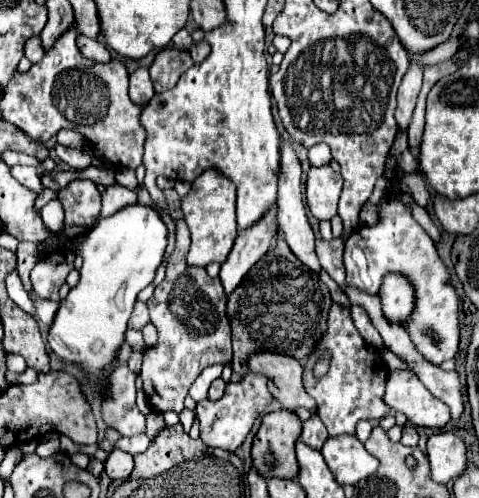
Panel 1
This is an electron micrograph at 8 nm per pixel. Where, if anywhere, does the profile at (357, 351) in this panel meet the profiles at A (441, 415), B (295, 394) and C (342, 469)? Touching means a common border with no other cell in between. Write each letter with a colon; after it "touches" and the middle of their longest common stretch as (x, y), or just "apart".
A: touches (384, 392)
B: touches (304, 386)
C: touches (342, 434)

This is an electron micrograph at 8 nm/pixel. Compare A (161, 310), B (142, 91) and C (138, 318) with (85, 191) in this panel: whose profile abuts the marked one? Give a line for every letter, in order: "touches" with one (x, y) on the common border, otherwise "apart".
A: apart
B: apart
C: apart

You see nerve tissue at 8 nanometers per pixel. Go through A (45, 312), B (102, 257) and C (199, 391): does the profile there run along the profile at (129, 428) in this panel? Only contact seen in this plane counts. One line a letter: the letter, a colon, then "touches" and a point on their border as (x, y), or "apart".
A: apart
B: touches (108, 383)
C: apart

